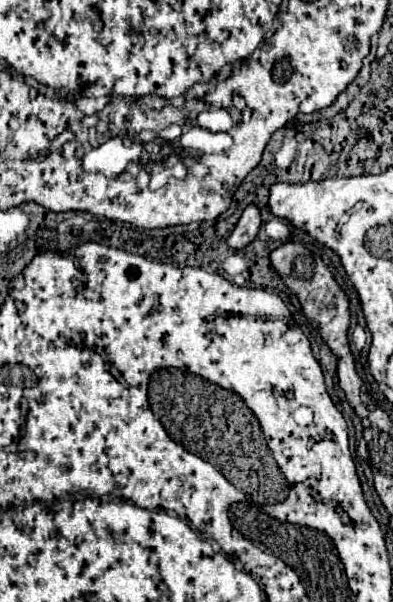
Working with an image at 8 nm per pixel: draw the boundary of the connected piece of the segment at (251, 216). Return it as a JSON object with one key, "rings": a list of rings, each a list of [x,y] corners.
{"rings":[[[248,205],[248,207],[244,209],[238,225],[234,227],[234,231],[232,231],[232,233],[228,235],[228,239],[226,239],[228,247],[230,247],[230,249],[236,249],[236,251],[244,249],[248,243],[254,241],[260,225],[262,225],[262,221],[260,221],[260,211],[258,211],[258,207],[256,207],[256,205]]]}

